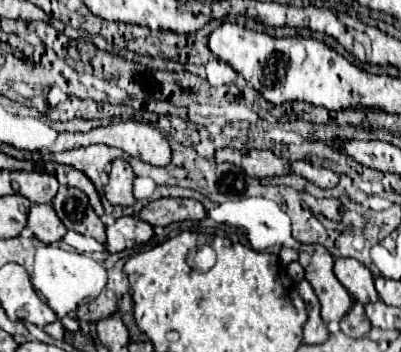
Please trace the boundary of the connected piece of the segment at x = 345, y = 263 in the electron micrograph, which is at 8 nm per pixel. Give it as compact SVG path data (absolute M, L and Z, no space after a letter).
M351 257L335 259L333 273L355 301L363 305L377 301L377 291L373 287L373 275L361 261L351 259Z

